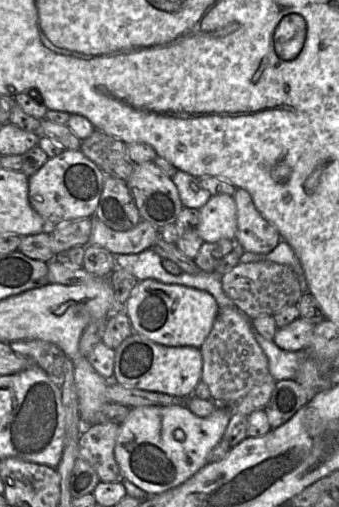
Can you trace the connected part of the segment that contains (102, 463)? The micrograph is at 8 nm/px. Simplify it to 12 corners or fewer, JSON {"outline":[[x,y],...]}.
{"outline":[[120,424],[83,428],[79,458],[101,482],[125,480],[114,455]]}

